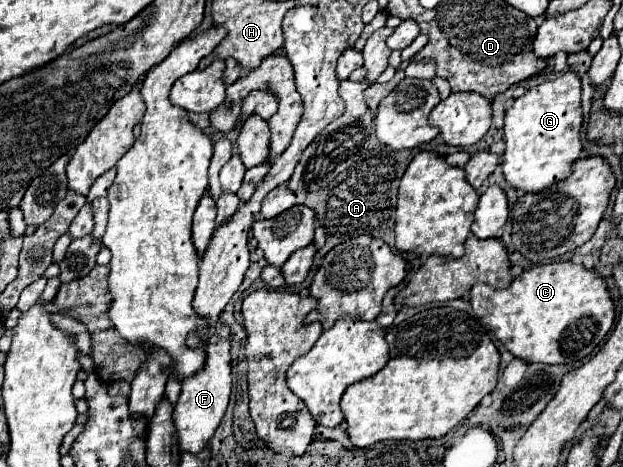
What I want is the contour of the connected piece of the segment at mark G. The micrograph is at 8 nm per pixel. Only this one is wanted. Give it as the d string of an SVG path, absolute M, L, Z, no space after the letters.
M571 71L563 73L559 79L545 81L515 99L505 113L503 127L505 153L501 155L501 167L505 181L515 187L517 193L539 193L565 179L571 171L571 163L581 155L581 121L581 83Z

